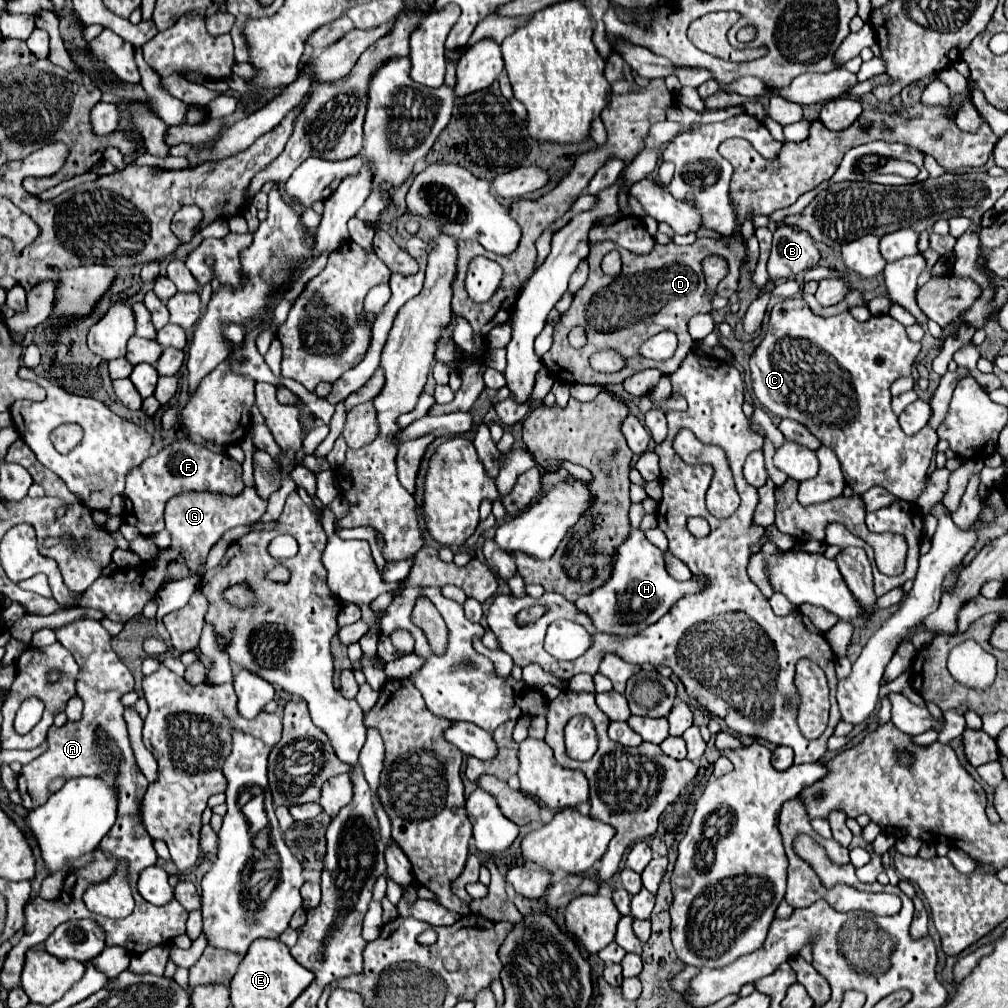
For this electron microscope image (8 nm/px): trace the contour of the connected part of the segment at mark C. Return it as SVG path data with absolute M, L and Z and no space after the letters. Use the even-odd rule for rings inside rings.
M794 296L778 302L770 312L766 336L750 356L752 386L764 410L778 418L790 418L804 424L816 438L820 438L822 446L836 452L844 480L854 494L864 494L872 486L884 486L898 498L914 502L924 490L924 478L938 436L930 426L914 436L900 430L898 417L890 408L890 386L894 380L912 374L918 354L920 342L912 342L906 336L906 328L888 314L872 316L866 322L854 320L850 312L822 318L808 308L802 296Z

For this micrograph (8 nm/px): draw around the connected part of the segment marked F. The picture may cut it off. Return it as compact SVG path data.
M188 438L176 440L170 446L162 448L156 456L146 458L140 466L128 472L122 516L126 516L124 520L128 524L134 524L140 530L140 534L154 536L156 532L164 530L164 504L180 490L210 490L236 496L242 492L242 488L242 468L236 460L232 460L226 454L210 452L204 444L192 442Z

